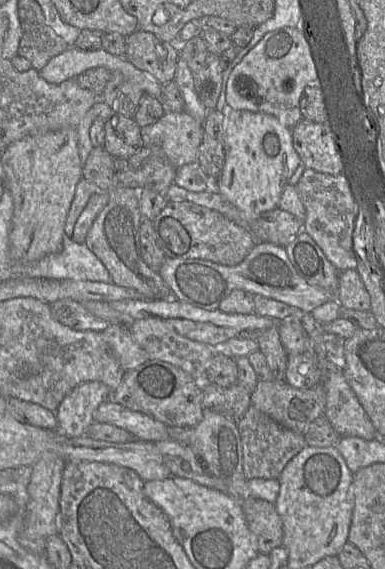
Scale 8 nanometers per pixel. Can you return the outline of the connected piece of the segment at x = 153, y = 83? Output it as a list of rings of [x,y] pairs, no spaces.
[[[69,47],[61,54],[51,58],[39,70],[39,75],[48,83],[59,84],[66,80],[75,79],[84,71],[96,67],[105,67],[111,72],[121,72],[125,81],[136,84],[144,94],[149,94],[162,101],[162,84],[150,77],[149,74],[137,69],[124,56],[110,54],[103,48],[85,51],[77,47]]]

